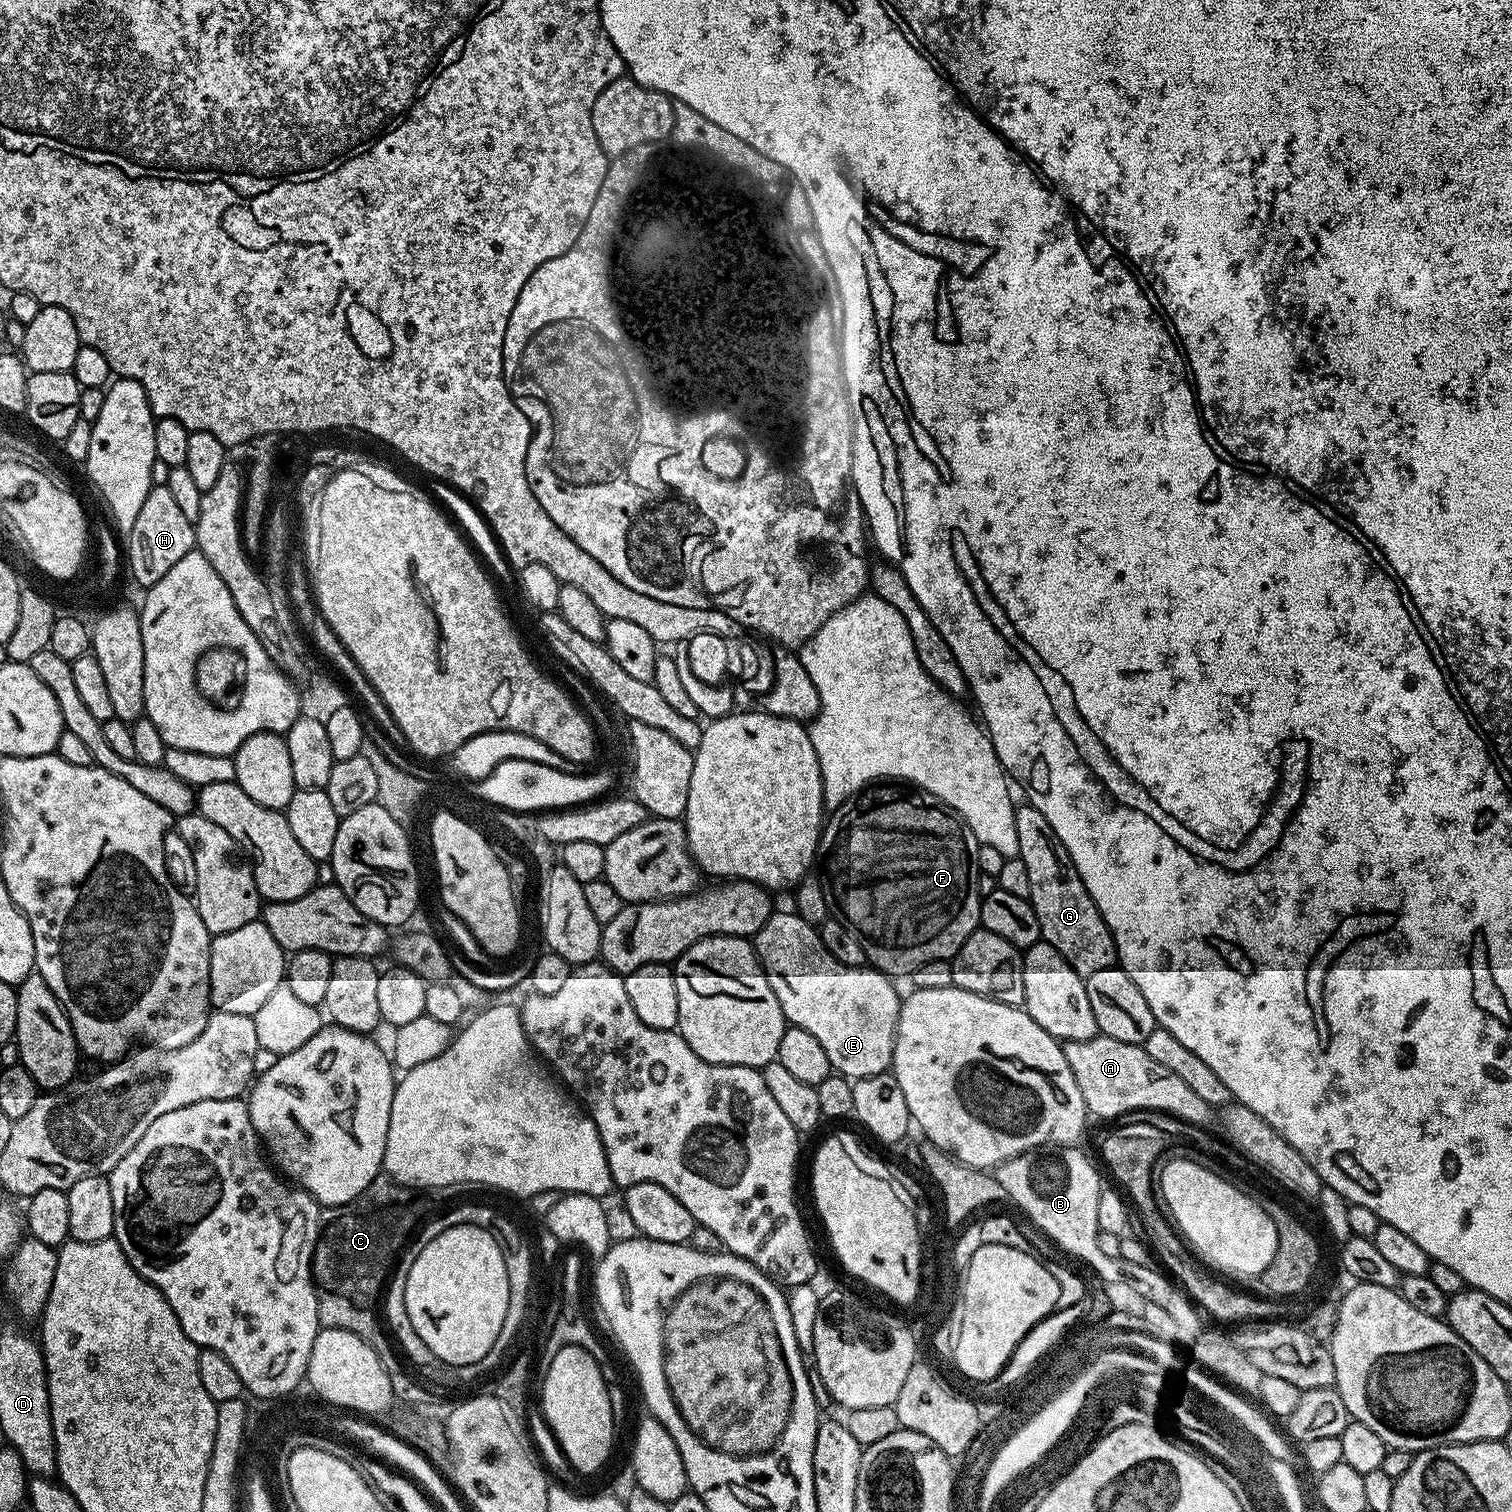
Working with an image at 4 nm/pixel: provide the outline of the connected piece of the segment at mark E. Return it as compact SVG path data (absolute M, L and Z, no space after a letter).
M792 910L773 911L756 933L754 947L770 982L770 990L774 990L774 998L778 998L782 1006L785 1021L791 1027L806 1030L806 1034L818 1038L822 1050L826 1050L826 1058L830 1058L833 1069L839 1075L857 1081L891 1069L902 1003L901 993L896 993L896 988L892 985L895 984L893 977L871 966L842 966L842 962L838 962L830 954L830 950L822 946L819 931Z

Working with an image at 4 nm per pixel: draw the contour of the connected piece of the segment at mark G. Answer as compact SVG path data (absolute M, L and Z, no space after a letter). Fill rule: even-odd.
M1021 803L1016 809L1018 826L1018 859L1026 862L1026 874L1030 874L1030 899L1032 909L1038 914L1038 926L1044 941L1074 969L1079 976L1086 977L1098 970L1117 967L1116 943L1066 846L1054 834L1050 822L1046 822L1042 810L1033 804Z

